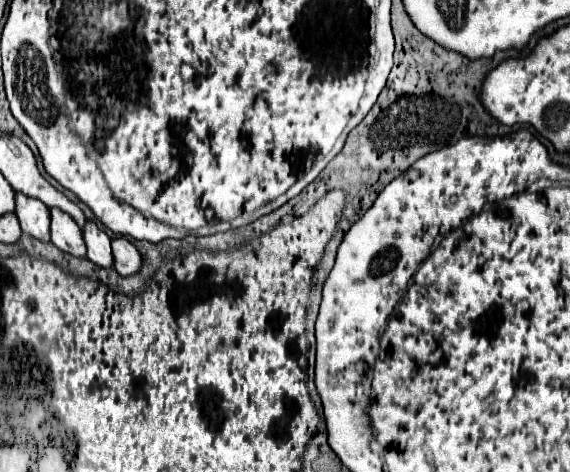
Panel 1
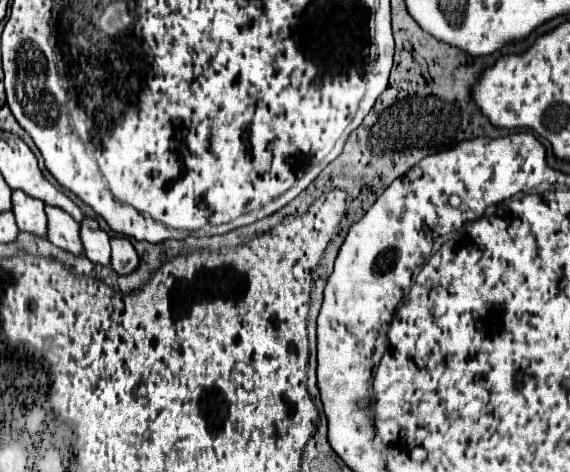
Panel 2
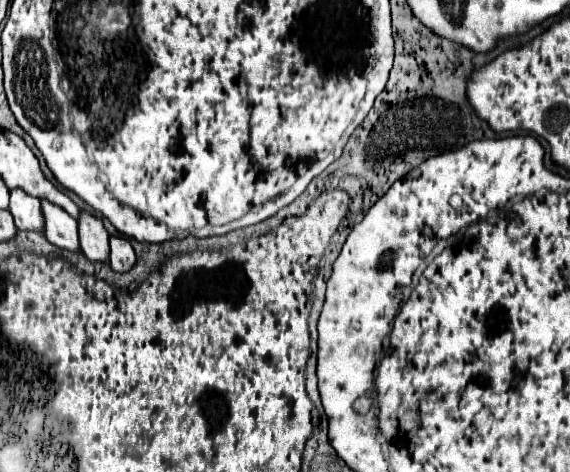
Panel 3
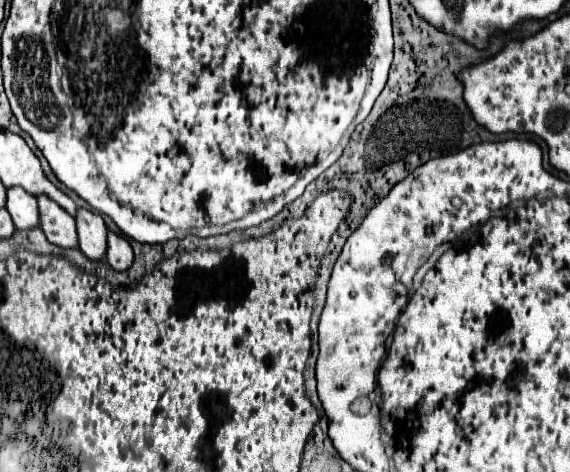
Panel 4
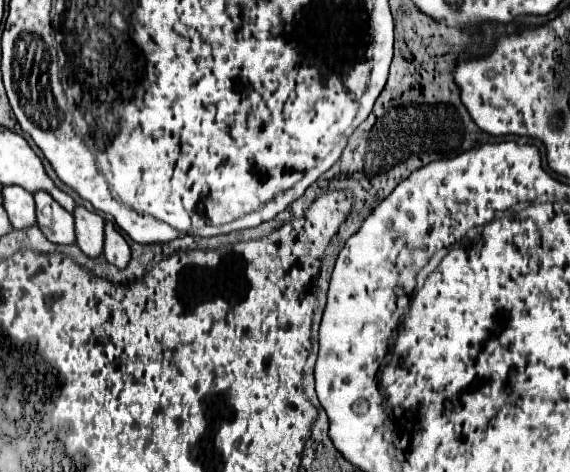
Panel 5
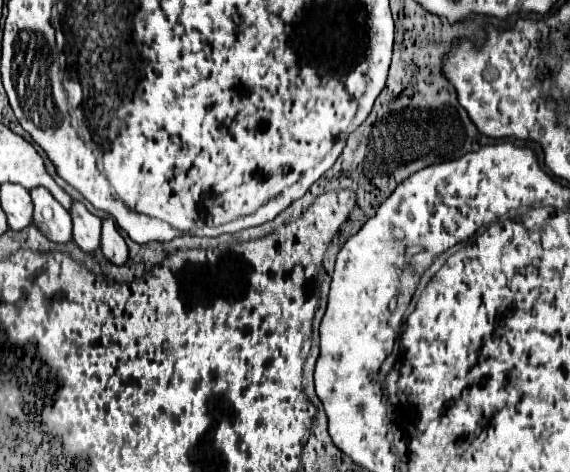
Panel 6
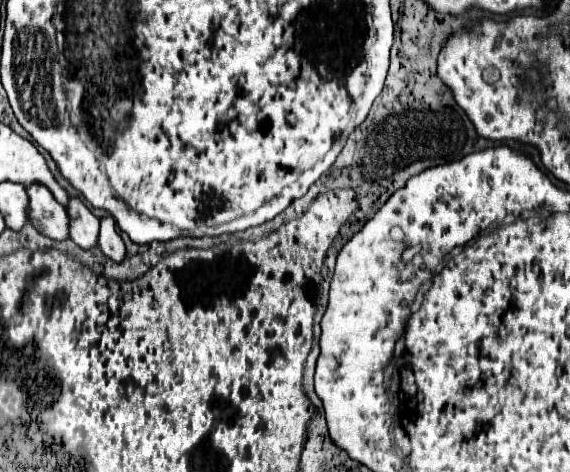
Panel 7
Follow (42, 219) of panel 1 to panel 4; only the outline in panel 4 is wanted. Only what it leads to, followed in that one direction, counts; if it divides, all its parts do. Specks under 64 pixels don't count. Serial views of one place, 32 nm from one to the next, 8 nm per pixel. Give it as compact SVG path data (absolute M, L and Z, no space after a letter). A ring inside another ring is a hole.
M6 188L6 210L18 230L28 230L38 226L38 204L32 194L22 188Z

